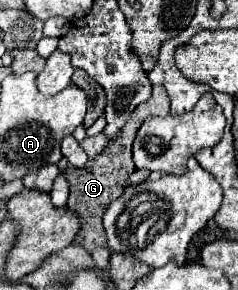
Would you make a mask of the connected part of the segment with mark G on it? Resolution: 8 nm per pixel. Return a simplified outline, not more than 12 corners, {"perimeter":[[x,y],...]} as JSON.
{"perimeter":[[163,86],[139,104],[101,154],[63,176],[87,252],[107,242],[101,218],[135,170],[131,146],[147,116],[167,116]]}

